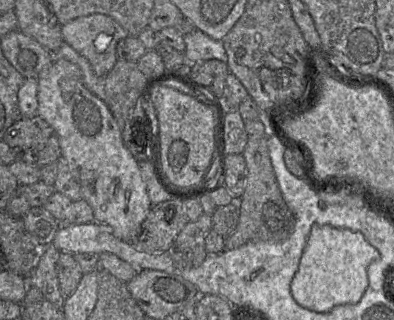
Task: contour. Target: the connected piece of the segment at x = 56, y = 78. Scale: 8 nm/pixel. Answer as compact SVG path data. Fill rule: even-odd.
M55 58L51 66L41 73L37 80L38 116L55 130L59 139L61 157L68 163L72 176L81 188L81 198L91 206L96 222L110 228L115 237L132 242L138 228L147 218L152 204L139 162L126 147L110 109L103 100L86 88L81 70L68 60Z

